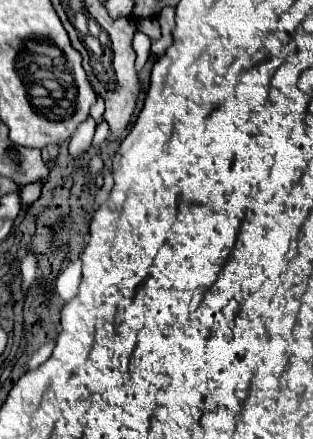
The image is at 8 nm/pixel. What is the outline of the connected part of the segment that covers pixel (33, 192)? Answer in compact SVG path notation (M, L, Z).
M41 178L39 182L33 182L31 186L23 186L23 188L21 188L21 198L23 198L23 204L25 204L25 206L31 206L31 204L41 196L41 188L43 188L45 182L47 182L47 180Z

